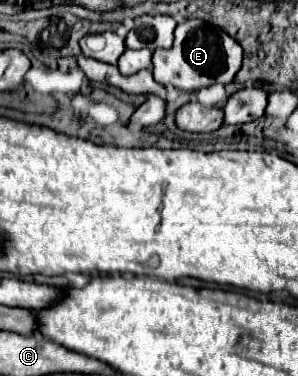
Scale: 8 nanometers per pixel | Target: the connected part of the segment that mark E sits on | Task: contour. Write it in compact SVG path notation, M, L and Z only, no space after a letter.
M187 19L175 29L173 49L157 49L153 53L153 77L161 85L173 85L183 91L199 91L213 83L231 83L241 69L243 49L219 27L213 27L201 19Z

